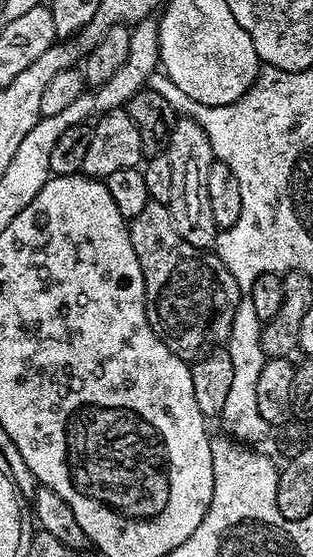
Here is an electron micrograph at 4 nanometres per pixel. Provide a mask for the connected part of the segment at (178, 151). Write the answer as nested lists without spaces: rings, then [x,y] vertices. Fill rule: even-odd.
[[[188,118],[174,119],[169,135],[167,155],[171,162],[171,198],[169,213],[181,242],[191,242],[198,250],[209,250],[217,243],[218,227],[211,214],[211,202],[207,198],[207,170],[215,157],[207,134]]]

